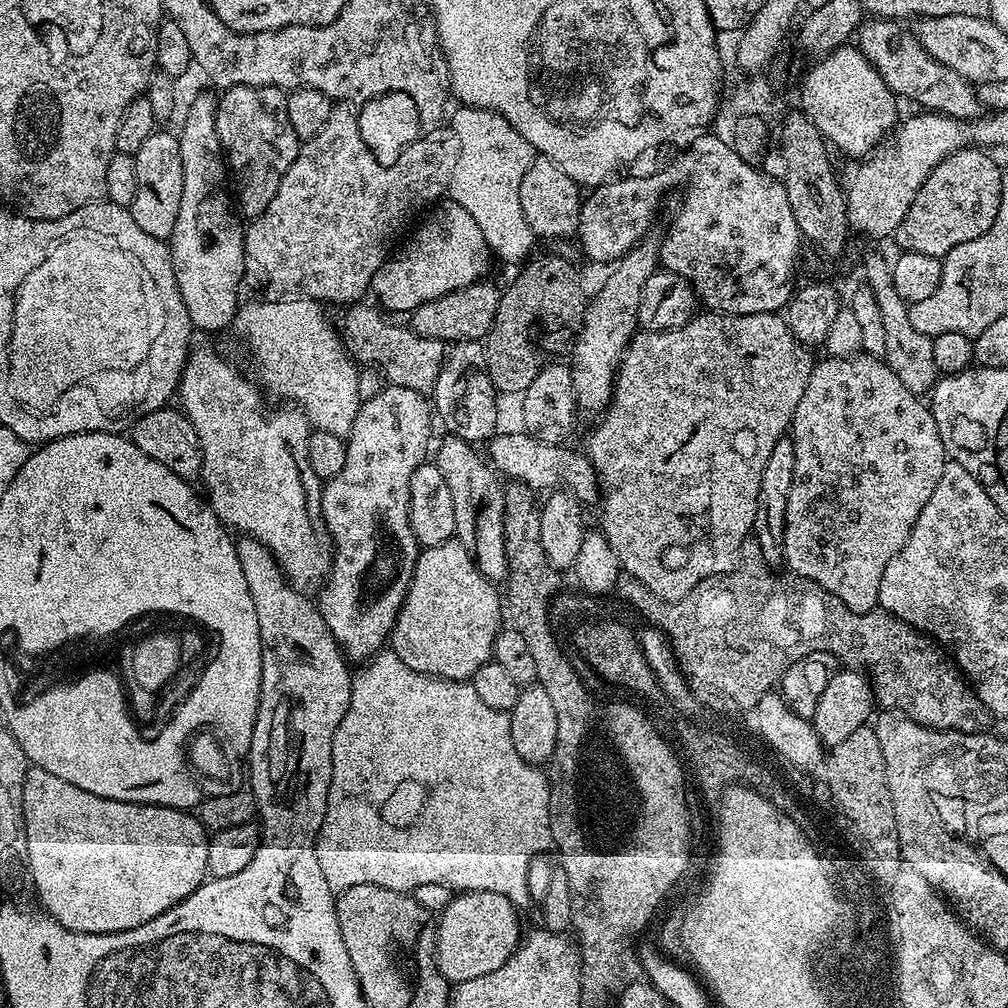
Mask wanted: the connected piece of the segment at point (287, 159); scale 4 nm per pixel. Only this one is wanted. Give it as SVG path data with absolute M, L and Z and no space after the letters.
M234 86L219 93L216 101L216 129L220 146L226 153L231 179L236 179L234 200L241 217L255 218L264 213L266 206L270 206L270 198L278 194L278 186L286 170L290 170L294 158L300 153L302 141L294 134L294 126L290 126L290 114L286 114L287 101L285 89L274 86Z

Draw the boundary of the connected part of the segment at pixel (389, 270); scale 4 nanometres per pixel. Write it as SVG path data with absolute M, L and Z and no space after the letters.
M451 198L441 199L415 228L374 274L370 292L380 299L381 309L410 314L434 298L442 298L468 284L483 281L488 267L494 264L486 238L482 238L482 230L478 230L478 222L474 222L474 218L470 218L470 214Z

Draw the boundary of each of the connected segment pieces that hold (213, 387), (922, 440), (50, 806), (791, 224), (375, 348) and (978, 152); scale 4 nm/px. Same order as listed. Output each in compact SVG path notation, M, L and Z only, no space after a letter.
M200 348L197 352L195 349L188 353L188 361L180 378L178 404L198 434L202 450L200 471L204 480L203 491L221 524L233 533L240 532L236 534L241 537L257 540L266 546L294 588L305 594L316 594L331 572L333 547L332 536L327 532L321 514L324 484L311 469L307 453L312 430L304 430L308 417L300 420L304 413L296 416L298 408L292 406L290 414L290 406L280 406L278 410L266 407L261 389L253 384L226 357L219 356L212 348Z
M867 354L828 356L821 364L820 361L813 363L810 382L806 382L806 391L802 393L802 399L792 415L790 435L794 442L794 482L790 482L790 498L786 498L784 564L789 573L822 586L822 590L834 598L842 598L842 602L846 602L846 606L855 612L870 612L879 605L878 586L882 586L882 573L886 566L890 566L890 558L894 558L894 554L906 546L906 538L910 538L910 530L914 530L914 522L918 522L922 506L930 502L930 494L934 494L934 486L938 486L938 478L942 478L946 463L942 438L938 434L931 407L920 400L923 399L917 393L902 386L898 374L894 374L894 370L890 370L881 357Z
M29 767L26 782L22 786L22 802L24 803L24 821L26 822L26 846L28 847L28 875L31 887L40 895L39 907L52 916L66 930L74 930L82 934L114 934L134 930L170 910L178 902L186 899L195 888L199 888L208 876L206 866L206 850L209 833L191 811L183 808L163 808L157 804L131 804L125 800L102 798L98 794L90 794L86 790L78 790L78 786L70 786L70 782L62 782L58 774L50 774L50 770Z
M700 136L696 140L696 152L680 152L675 157L682 164L680 180L688 180L688 193L680 213L672 220L668 233L660 241L660 264L665 269L692 284L697 301L707 311L723 312L726 316L742 314L779 313L787 309L794 295L792 275L800 260L802 237L798 222L794 222L794 210L790 210L790 198L784 189L783 179L767 176L755 164L747 164L732 149L731 143L720 136Z
M357 302L347 309L348 312L341 320L338 320L338 328L342 333L344 349L348 351L349 356L360 366L375 366L385 376L387 383L394 388L405 388L425 394L431 393L438 382L438 374L444 365L446 355L446 344L443 340L434 338L422 338L417 332L413 332L411 327L400 324L391 324L388 320L383 320L381 309L373 306L371 308L368 302Z
M966 146L932 168L898 226L894 237L897 249L942 258L954 246L962 246L962 242L970 242L994 226L1002 198L1002 168L988 156L979 147Z

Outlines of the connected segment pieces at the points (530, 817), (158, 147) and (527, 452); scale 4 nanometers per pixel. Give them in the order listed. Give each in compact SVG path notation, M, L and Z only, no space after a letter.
M381 650L367 662L355 669L352 678L350 706L338 722L338 730L334 734L332 747L332 777L328 783L328 801L326 814L316 835L316 853L318 866L322 866L322 874L326 882L330 882L333 893L344 892L350 886L382 886L395 892L415 893L418 886L427 886L429 882L442 882L448 888L460 892L489 892L502 894L502 898L510 898L517 910L529 907L527 894L527 866L535 856L547 853L553 847L550 834L550 780L544 776L539 767L528 764L514 750L514 738L510 738L510 715L498 710L490 710L474 694L471 682L463 680L440 680L437 676L425 676L422 672L410 670L402 658L391 650Z
M157 130L142 142L142 150L136 152L136 169L138 170L138 194L134 194L134 202L130 209L134 222L146 230L154 238L167 241L174 230L174 222L178 222L178 206L182 206L182 154L180 141L163 130Z
M522 432L520 434L495 435L487 441L486 448L488 448L486 456L491 467L501 477L507 478L509 476L512 480L521 480L524 483L521 485L525 489L556 490L563 485L585 505L592 504L595 500L597 503L598 497L601 495L602 489L591 460L588 459L587 455L580 453L579 456L578 453L571 452L564 444L547 444L538 438L529 436L527 432Z

